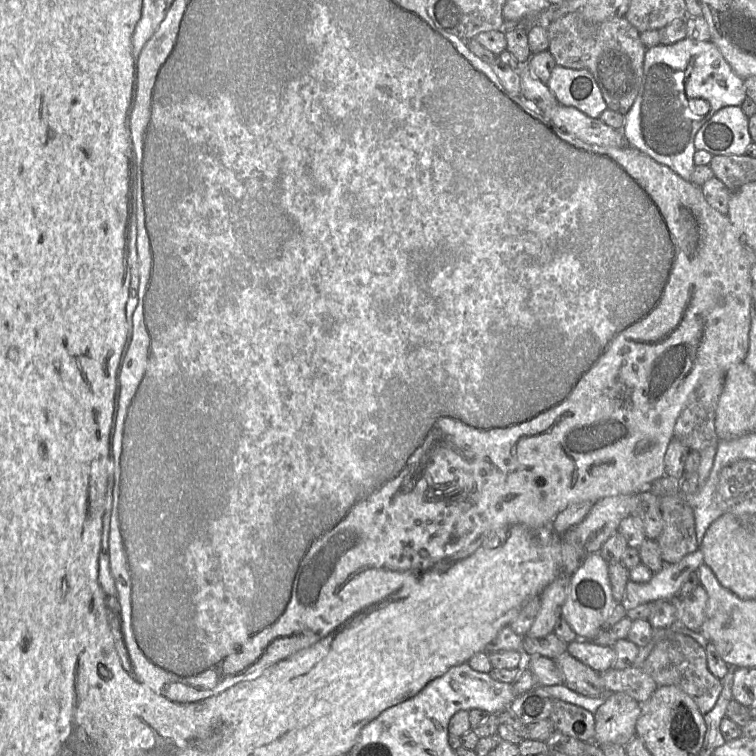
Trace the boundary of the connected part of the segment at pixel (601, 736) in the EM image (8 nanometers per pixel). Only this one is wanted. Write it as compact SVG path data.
M623 692L605 695L604 703L595 712L593 741L600 744L626 746L636 736L636 722L641 704Z

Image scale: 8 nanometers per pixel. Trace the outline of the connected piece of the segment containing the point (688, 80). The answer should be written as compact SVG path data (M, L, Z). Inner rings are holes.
M684 38L669 45L647 49L644 57L642 82L637 97L624 115L622 133L626 143L668 166L684 180L690 181L696 166L694 139L698 130L721 108L741 106L746 99L744 79L738 76L711 41Z

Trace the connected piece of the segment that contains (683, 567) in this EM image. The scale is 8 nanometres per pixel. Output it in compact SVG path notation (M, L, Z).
M698 548L675 564L665 564L647 583L629 580L623 595L623 605L628 610L644 603L654 603L678 596L683 583L702 563L703 554Z

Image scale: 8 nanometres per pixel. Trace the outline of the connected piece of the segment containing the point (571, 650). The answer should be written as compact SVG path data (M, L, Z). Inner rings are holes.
M579 639L570 642L567 653L601 673L613 667L616 654L613 646L602 646Z

